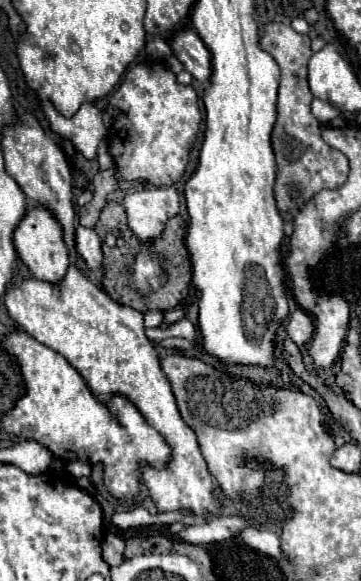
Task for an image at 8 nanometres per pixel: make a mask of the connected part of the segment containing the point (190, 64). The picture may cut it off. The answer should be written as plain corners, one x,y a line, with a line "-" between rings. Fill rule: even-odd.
192,27
178,31
170,47
178,61
184,65
184,71
188,71
200,83
206,83
210,79
210,53

